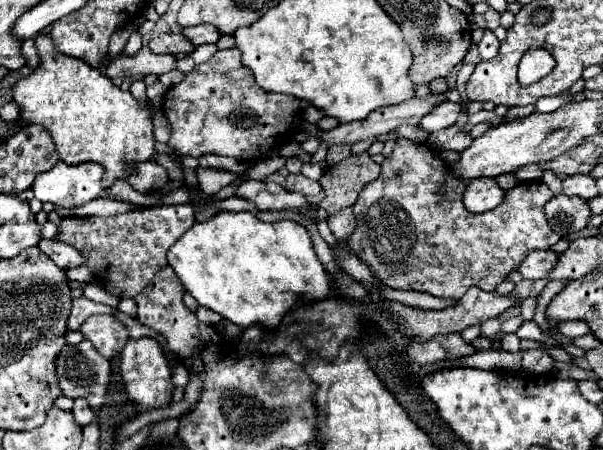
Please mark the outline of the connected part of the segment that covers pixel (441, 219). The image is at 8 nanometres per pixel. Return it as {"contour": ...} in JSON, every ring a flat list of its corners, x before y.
{"contour":[[397,138,393,154,381,164,381,176,361,190,353,206,357,228,347,240,345,252,353,252,359,260,367,262,373,276,389,288,427,292,437,298,459,300,469,286,493,292,513,270,519,268,523,256,535,250,547,250,559,242,561,236,549,228,543,212,545,202,553,196,547,184,523,182,519,188,507,190,505,202,495,210,479,214,471,214,463,208,463,190,465,184,449,176,449,166,435,158,427,144]]}

